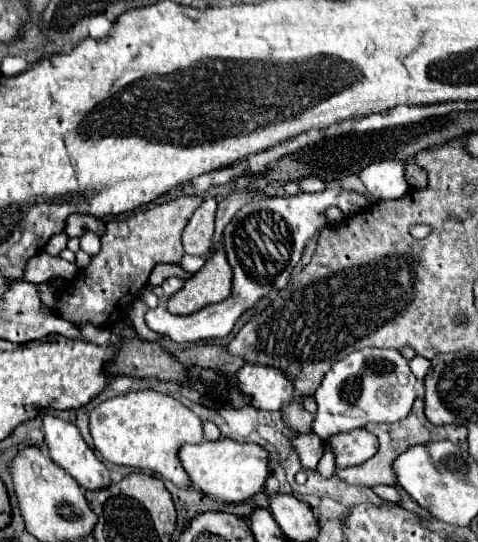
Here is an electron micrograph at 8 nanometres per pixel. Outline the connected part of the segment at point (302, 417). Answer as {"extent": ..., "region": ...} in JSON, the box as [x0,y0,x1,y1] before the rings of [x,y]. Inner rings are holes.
{"extent":[281,403,313,431],"region":[[[291,403],[291,405],[287,405],[281,413],[283,413],[285,423],[287,423],[291,429],[295,429],[295,431],[311,431],[313,415],[307,413],[305,409],[301,409],[299,403]]]}

